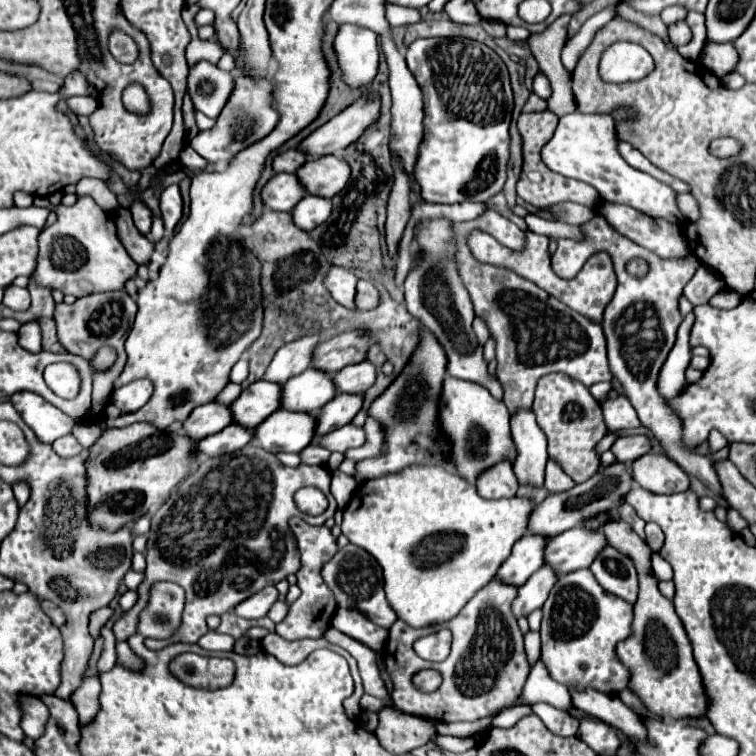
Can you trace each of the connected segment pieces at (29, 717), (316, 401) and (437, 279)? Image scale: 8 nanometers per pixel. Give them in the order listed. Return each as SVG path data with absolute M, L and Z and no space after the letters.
M20 696L20 710L22 710L22 720L20 726L24 734L32 740L40 738L48 720L48 708L40 698L34 696Z
M308 368L282 384L280 408L316 414L334 396L336 390L330 380L330 374L320 372L316 368Z
M444 218L422 220L418 230L418 244L422 250L422 262L414 266L414 270L406 276L404 290L406 290L406 306L412 316L416 316L428 330L436 334L440 344L448 354L448 368L446 372L454 378L480 382L490 390L494 398L502 398L502 388L496 378L488 376L486 362L482 358L482 346L478 346L476 336L472 332L474 310L466 288L458 278L456 264L452 260L454 250L450 244L450 222Z

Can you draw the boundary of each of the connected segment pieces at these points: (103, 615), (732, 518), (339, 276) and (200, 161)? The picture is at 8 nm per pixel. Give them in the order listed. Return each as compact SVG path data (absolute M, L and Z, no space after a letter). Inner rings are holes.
M102 608L102 610L94 610L94 614L90 614L90 634L92 638L98 638L100 636L100 628L108 622L108 618L112 616L112 610L110 608Z
M728 508L726 518L728 518L728 526L730 526L730 530L734 530L736 534L748 526L748 524L744 522L744 518L742 518L742 516L740 516L740 514L738 514L734 508Z
M332 266L330 274L326 274L324 286L330 290L330 294L336 302L340 302L346 308L354 308L356 282L358 282L358 278L350 270L346 270L342 266Z
M186 146L184 150L182 150L182 154L180 154L180 162L184 164L184 166L188 166L190 170L204 170L206 168L206 160L200 156L200 154L196 154L190 146Z

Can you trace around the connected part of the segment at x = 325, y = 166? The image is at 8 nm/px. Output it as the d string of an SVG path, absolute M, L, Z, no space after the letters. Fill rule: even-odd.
M320 156L308 158L302 168L296 170L296 176L308 194L332 198L348 184L350 168L336 156Z

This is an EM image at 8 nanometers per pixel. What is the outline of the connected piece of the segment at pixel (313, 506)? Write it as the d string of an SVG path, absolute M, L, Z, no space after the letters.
M302 488L296 492L294 502L300 512L306 514L320 514L320 492L312 488Z

